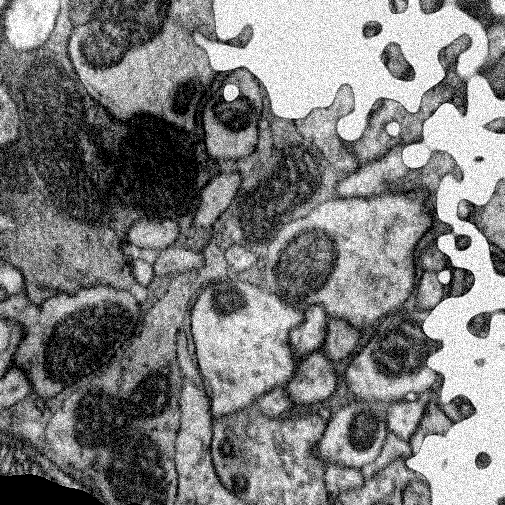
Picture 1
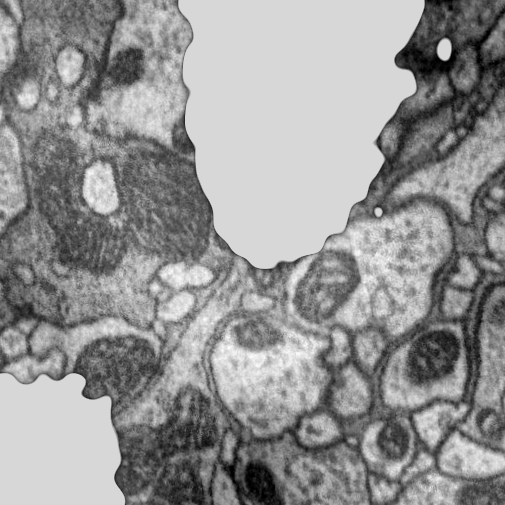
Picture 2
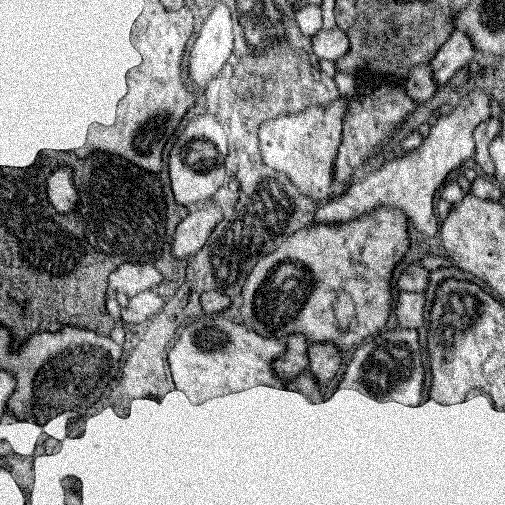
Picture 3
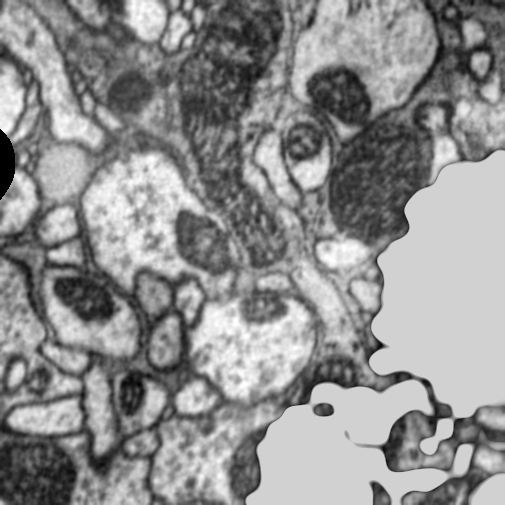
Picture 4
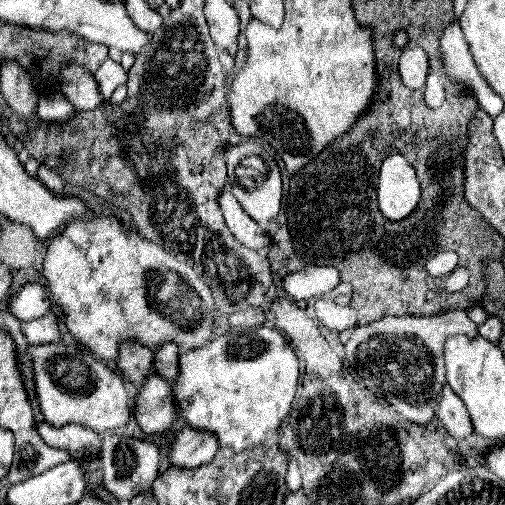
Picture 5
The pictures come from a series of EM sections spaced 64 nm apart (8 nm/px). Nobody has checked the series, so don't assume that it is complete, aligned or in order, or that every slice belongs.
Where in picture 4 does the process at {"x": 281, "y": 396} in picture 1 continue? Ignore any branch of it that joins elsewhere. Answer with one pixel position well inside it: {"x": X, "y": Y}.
{"x": 196, "y": 398}

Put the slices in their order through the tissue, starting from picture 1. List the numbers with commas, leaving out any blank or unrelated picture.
1, 3, 2, 5, 4

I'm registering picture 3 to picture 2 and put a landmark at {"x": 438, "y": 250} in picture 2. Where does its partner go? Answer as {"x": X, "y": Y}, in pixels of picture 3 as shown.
{"x": 399, "y": 254}

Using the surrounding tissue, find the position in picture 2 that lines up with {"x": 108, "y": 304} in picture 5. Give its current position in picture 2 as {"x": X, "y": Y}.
{"x": 397, "y": 280}

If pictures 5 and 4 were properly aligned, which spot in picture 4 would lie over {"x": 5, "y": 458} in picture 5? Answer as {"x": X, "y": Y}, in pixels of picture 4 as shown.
{"x": 15, "y": 376}

